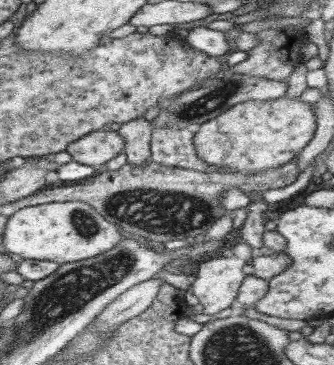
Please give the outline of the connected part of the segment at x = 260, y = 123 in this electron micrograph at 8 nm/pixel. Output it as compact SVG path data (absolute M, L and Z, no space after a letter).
M280 97L276 100L241 102L204 122L194 134L197 155L206 163L228 173L257 173L280 168L294 158L314 138L315 111L300 98Z

